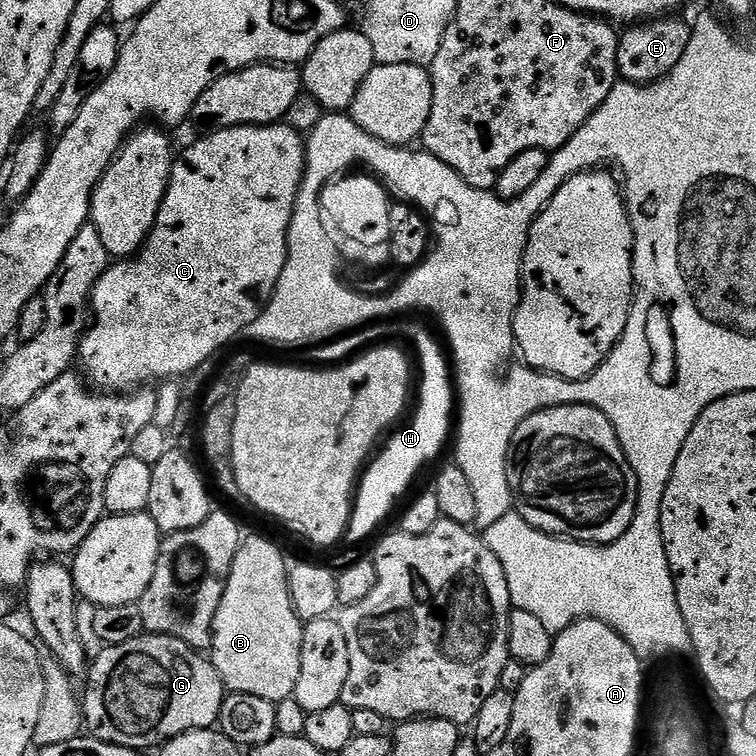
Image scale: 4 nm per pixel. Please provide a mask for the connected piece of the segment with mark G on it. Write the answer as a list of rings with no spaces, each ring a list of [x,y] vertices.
[[[145,634],[134,638],[130,642],[122,642],[121,644],[109,644],[99,649],[101,652],[95,653],[94,659],[91,661],[90,667],[86,673],[86,681],[88,685],[84,688],[84,696],[82,692],[82,711],[84,713],[84,722],[87,731],[95,736],[97,740],[102,742],[110,742],[118,746],[126,746],[127,748],[135,748],[143,750],[143,748],[155,749],[157,746],[172,740],[175,736],[181,736],[187,732],[193,732],[195,728],[211,728],[220,719],[220,711],[222,710],[222,702],[226,695],[224,680],[218,674],[218,670],[214,667],[211,659],[203,651],[191,648],[186,642],[182,642],[173,636],[158,636],[155,634]]]

